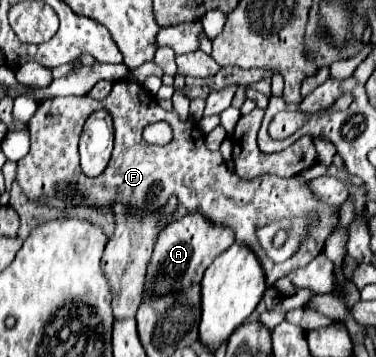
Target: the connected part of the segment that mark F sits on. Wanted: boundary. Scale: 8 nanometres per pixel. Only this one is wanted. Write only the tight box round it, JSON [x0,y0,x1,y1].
[17,81,337,285]

